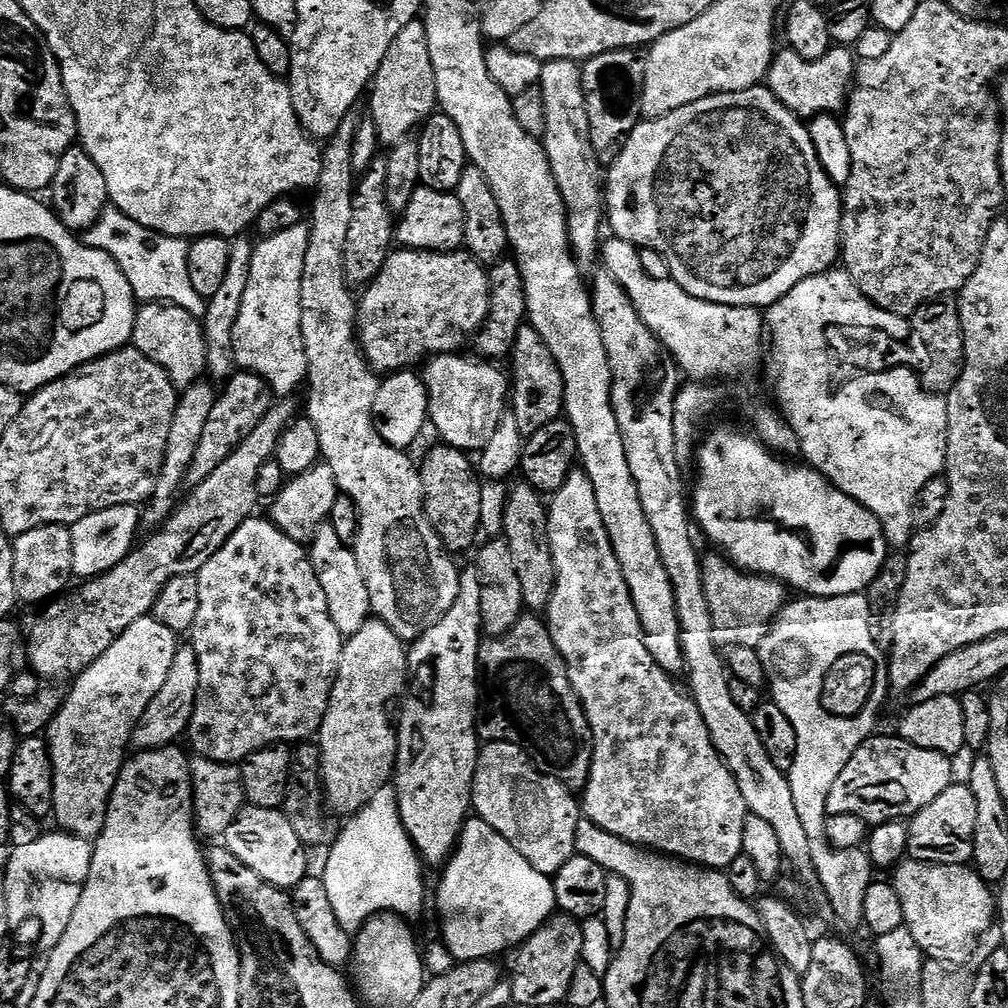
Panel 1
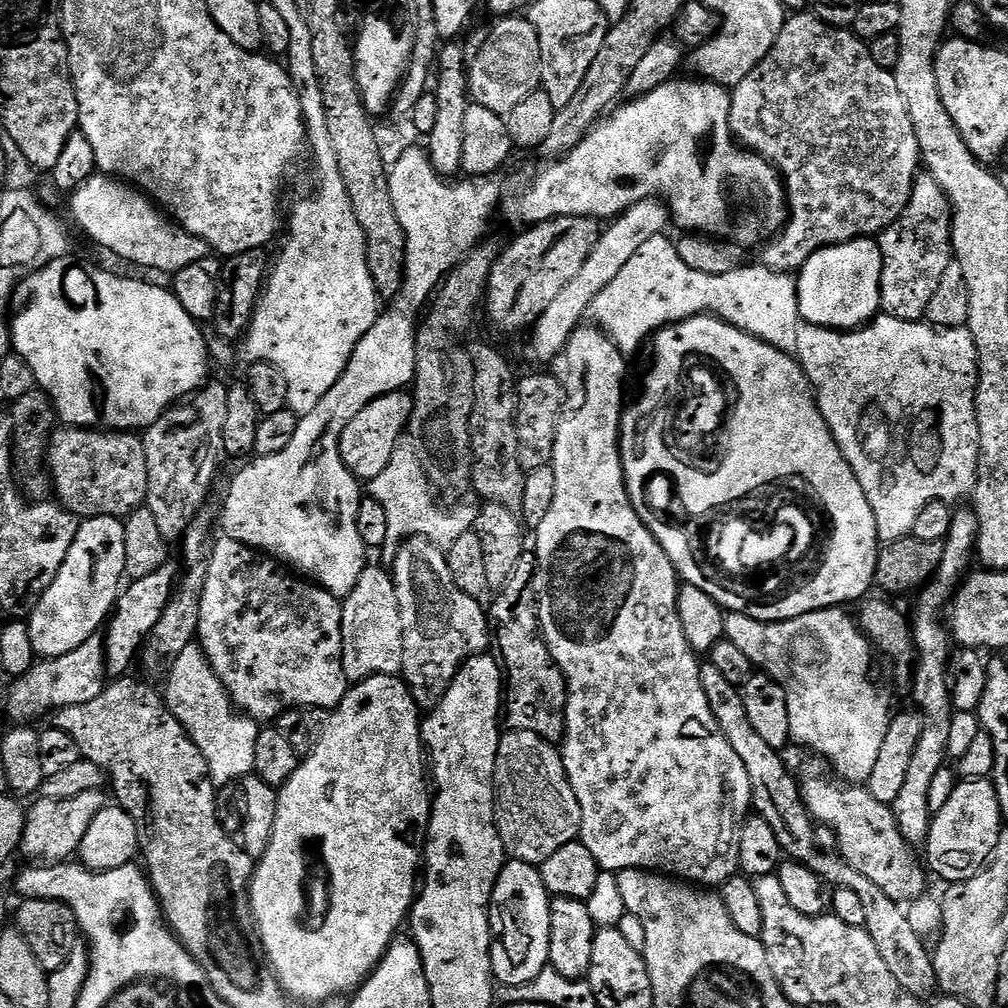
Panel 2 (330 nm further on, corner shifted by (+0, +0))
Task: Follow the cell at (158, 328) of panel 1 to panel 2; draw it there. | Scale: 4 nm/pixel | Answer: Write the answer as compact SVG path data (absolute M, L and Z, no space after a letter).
M205 383L204 387L193 392L179 404L173 404L161 414L156 422L143 433L146 450L146 470L148 471L148 499L146 507L158 522L162 538L176 542L183 537L191 522L205 507L204 499L212 488L216 476L216 463L222 459L222 426L226 422L227 394L229 385Z

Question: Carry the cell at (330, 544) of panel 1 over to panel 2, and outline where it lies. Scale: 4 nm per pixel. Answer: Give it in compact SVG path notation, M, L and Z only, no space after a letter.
M365 567L358 586L342 600L342 670L349 682L359 682L371 676L400 676L404 670L398 596L391 571L379 567Z

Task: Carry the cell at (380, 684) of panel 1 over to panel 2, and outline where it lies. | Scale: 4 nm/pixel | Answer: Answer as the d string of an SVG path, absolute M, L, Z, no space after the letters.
M371 676L353 683L340 705L329 715L326 734L322 734L322 742L318 742L316 749L299 761L294 774L284 783L284 787L279 789L276 797L278 810L274 818L270 846L255 865L250 885L250 899L252 917L256 919L256 932L260 935L264 954L268 957L281 988L293 1001L303 1001L305 1005L311 1006L320 1004L331 996L340 996L343 992L355 993L378 966L378 962L384 957L393 940L397 939L399 932L396 931L399 930L400 923L403 920L405 923L409 919L412 902L418 895L422 849L428 834L428 819L432 816L430 784L426 779L426 749L420 738L421 723L421 709L400 676Z

